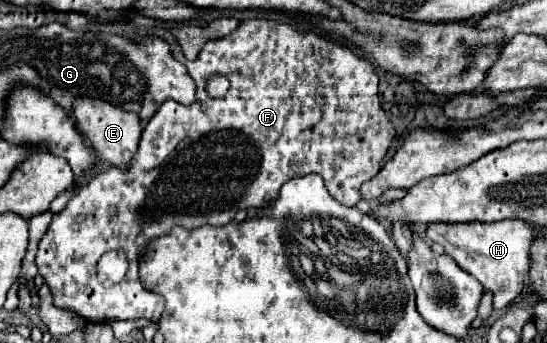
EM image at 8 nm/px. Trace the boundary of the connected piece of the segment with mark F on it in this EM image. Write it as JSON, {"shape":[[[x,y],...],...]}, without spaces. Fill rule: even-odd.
{"shape":[[[247,18],[241,20],[237,30],[231,34],[207,40],[195,62],[189,62],[183,52],[173,54],[187,66],[189,76],[197,84],[195,104],[183,106],[173,100],[161,104],[143,128],[135,162],[125,170],[111,166],[109,170],[93,176],[87,186],[81,186],[73,194],[65,210],[53,216],[45,236],[39,242],[35,262],[39,274],[53,292],[55,306],[73,310],[89,322],[109,318],[159,320],[163,312],[163,298],[145,290],[139,282],[139,254],[143,246],[147,246],[147,240],[167,234],[173,226],[189,230],[205,224],[223,226],[231,222],[243,206],[269,206],[279,196],[283,182],[307,174],[319,174],[325,188],[337,202],[343,206],[355,206],[361,200],[361,184],[371,180],[381,170],[381,162],[391,140],[395,138],[395,128],[381,106],[377,90],[379,78],[373,62],[365,56],[357,56],[355,50],[343,42],[319,36],[313,30],[303,30],[295,22]],[[215,70],[227,70],[227,78],[231,82],[223,98],[211,98],[205,90],[205,78]],[[109,250],[123,250],[129,260],[129,270],[125,282],[101,286],[97,278],[97,262]]]}

